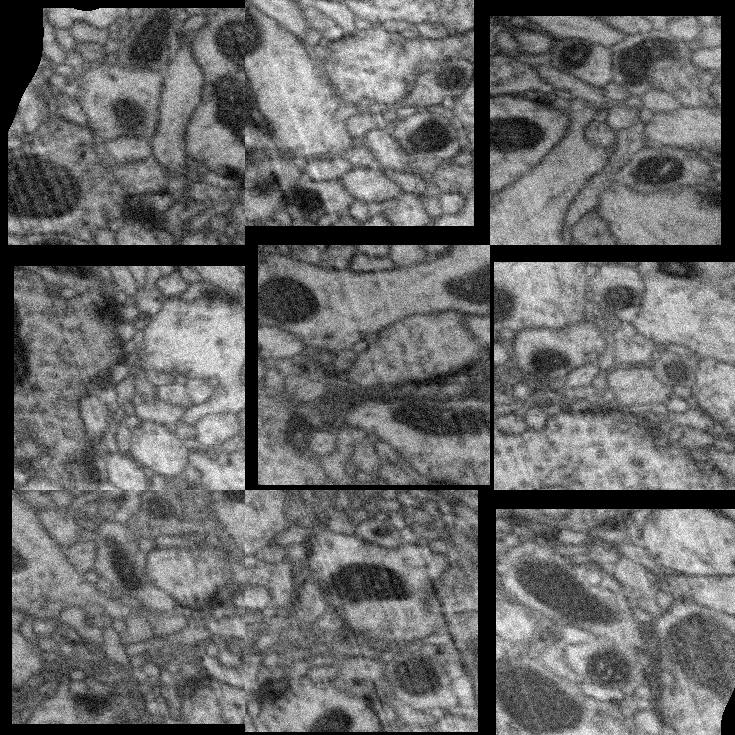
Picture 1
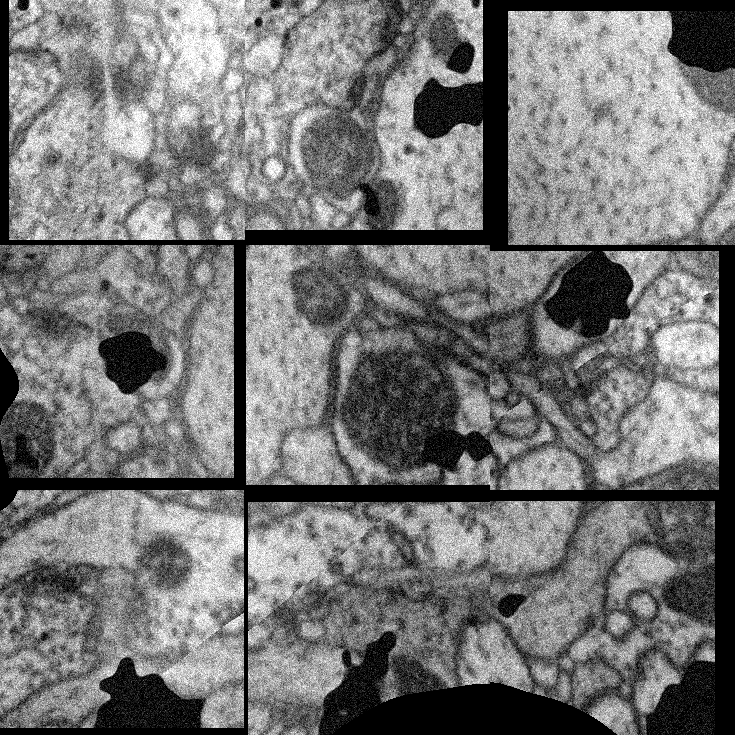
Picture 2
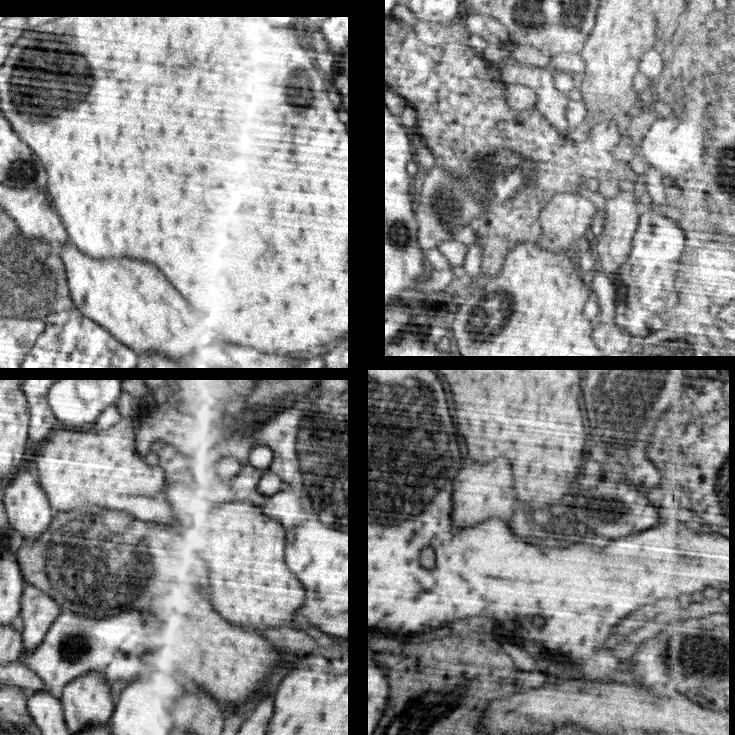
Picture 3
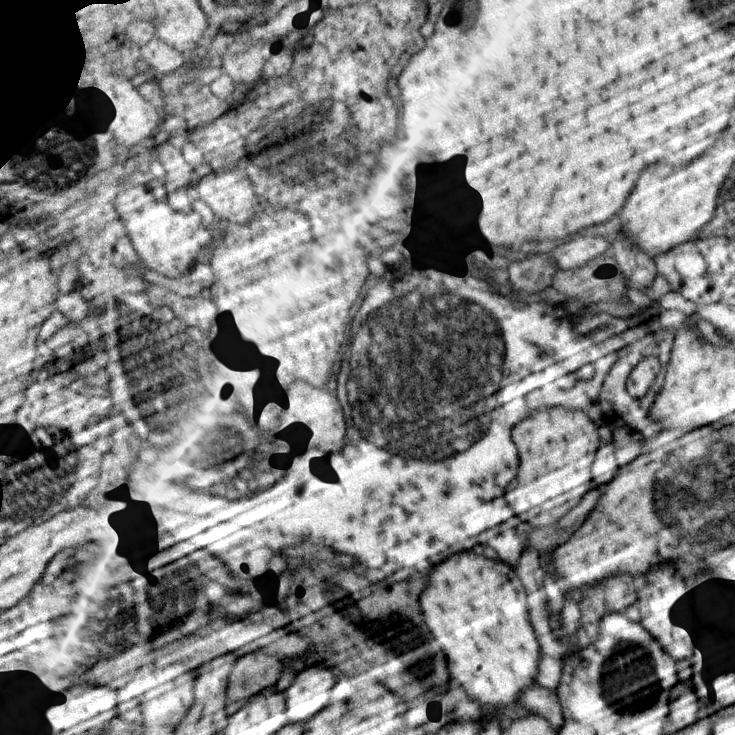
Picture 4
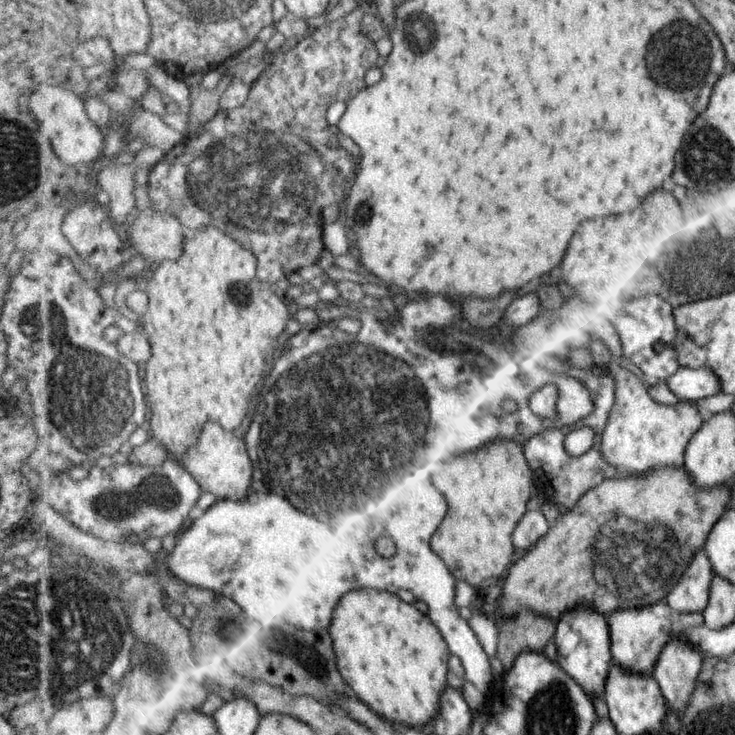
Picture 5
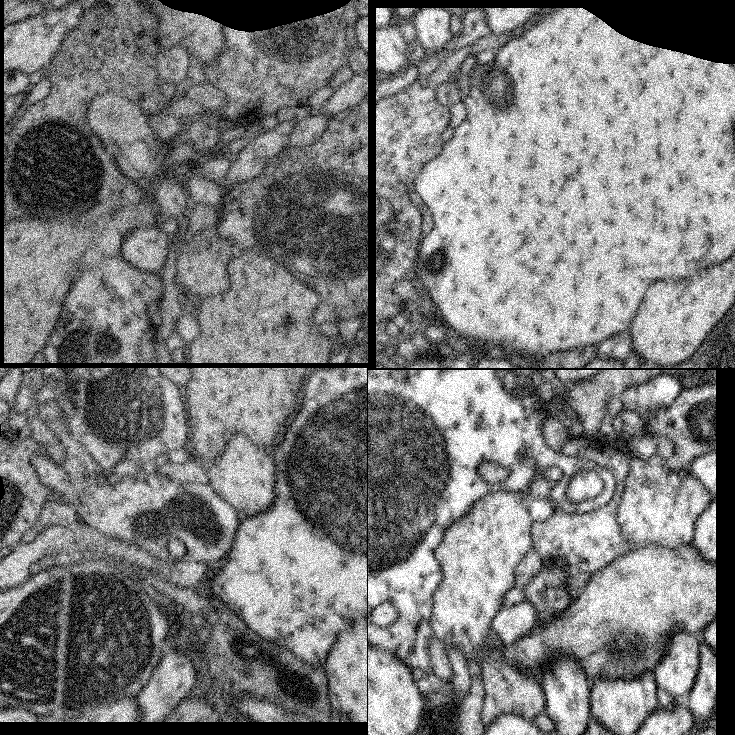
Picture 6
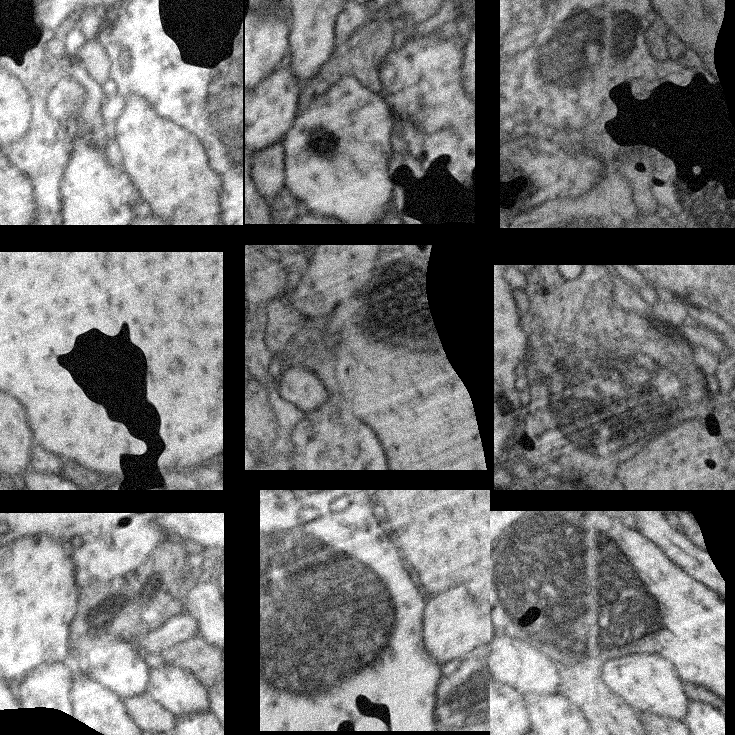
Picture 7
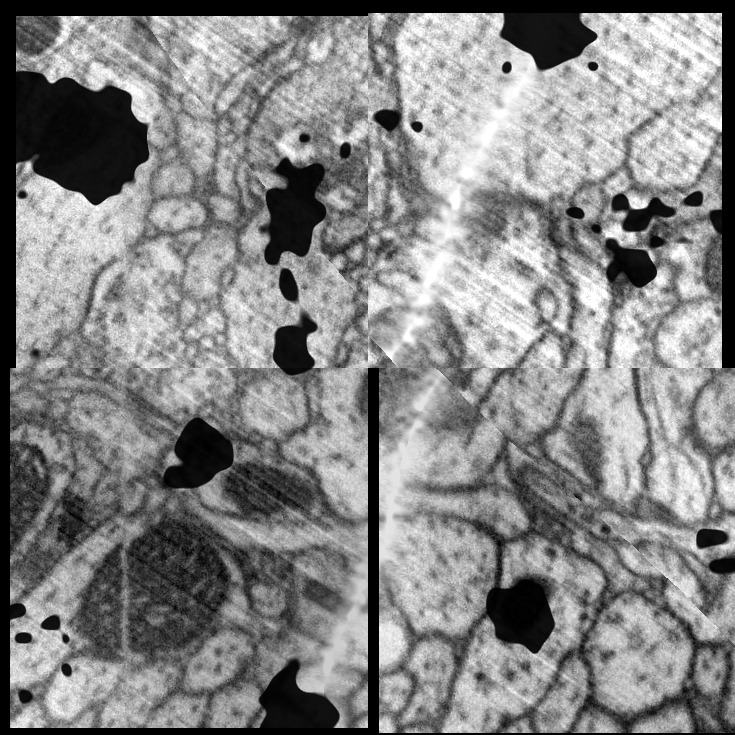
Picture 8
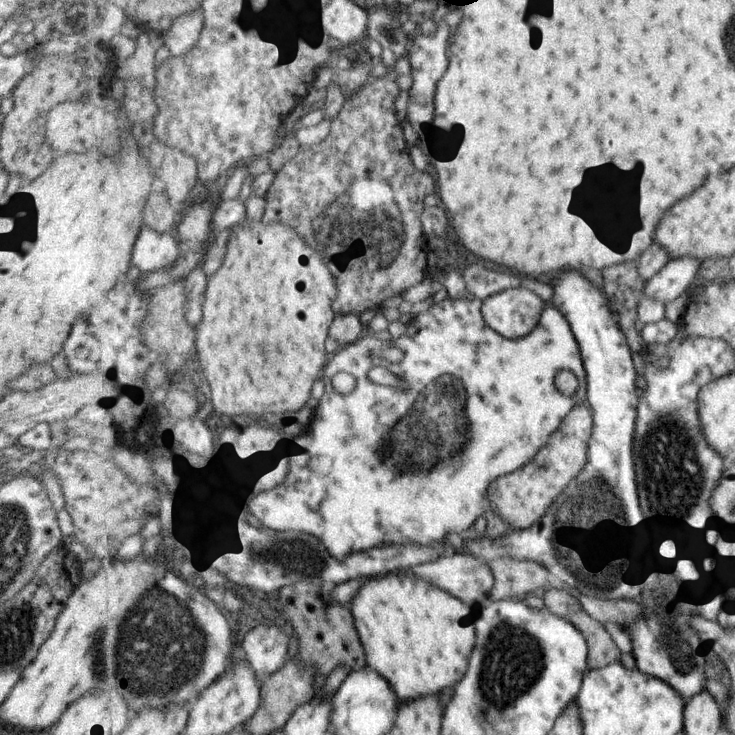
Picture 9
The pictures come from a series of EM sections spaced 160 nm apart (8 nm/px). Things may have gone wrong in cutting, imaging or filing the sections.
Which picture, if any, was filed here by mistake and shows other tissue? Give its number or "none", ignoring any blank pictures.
1

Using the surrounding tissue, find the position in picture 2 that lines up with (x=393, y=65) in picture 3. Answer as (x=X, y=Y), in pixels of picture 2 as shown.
(x=394, y=20)

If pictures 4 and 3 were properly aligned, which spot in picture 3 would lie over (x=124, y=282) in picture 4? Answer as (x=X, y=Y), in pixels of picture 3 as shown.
(x=683, y=304)

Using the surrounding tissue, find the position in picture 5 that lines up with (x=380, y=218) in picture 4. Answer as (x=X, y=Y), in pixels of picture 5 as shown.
(x=308, y=281)

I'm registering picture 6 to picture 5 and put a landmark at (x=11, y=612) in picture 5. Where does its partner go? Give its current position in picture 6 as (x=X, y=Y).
(x=30, y=622)

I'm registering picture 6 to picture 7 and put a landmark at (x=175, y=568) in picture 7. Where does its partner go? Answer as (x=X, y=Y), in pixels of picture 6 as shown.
(x=225, y=621)

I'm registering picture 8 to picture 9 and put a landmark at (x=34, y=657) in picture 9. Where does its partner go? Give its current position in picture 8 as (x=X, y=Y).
(x=49, y=588)

